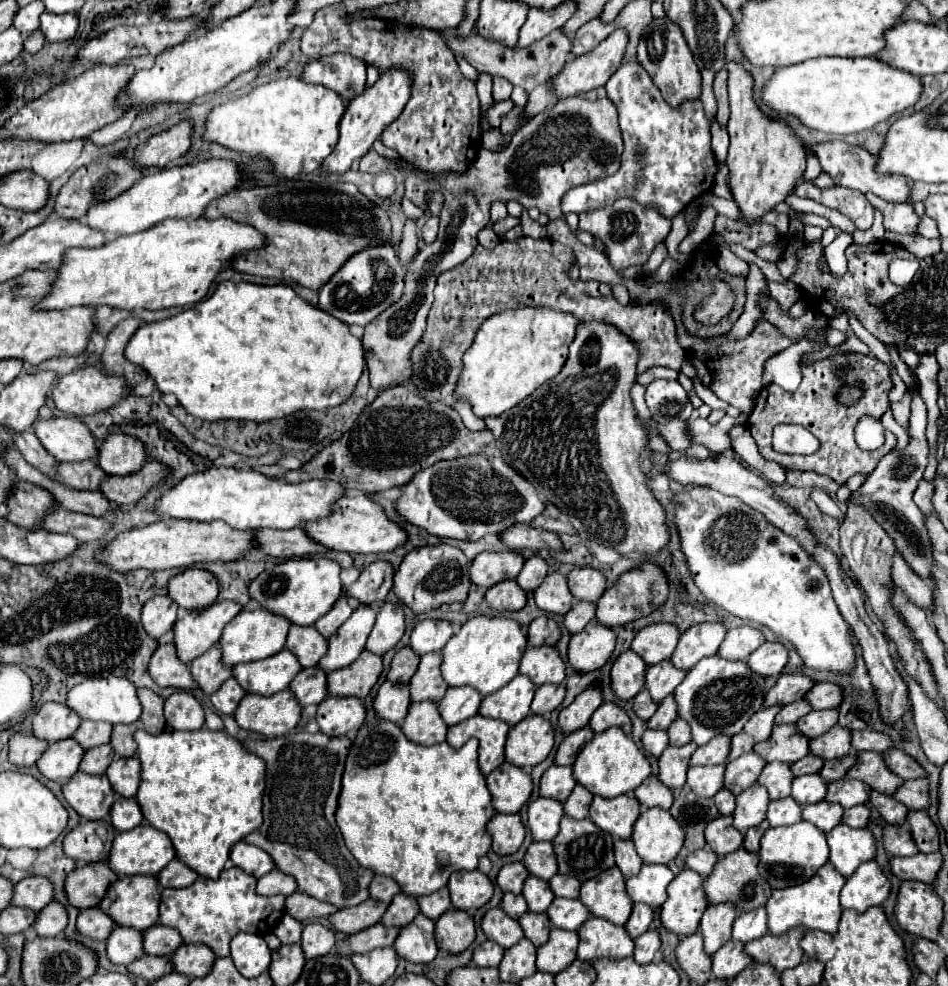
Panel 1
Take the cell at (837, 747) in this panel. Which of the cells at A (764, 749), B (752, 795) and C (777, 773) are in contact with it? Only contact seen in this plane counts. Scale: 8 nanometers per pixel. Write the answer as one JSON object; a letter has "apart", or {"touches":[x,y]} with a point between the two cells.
{"A":{"touches":[808,747]},"B":"apart","C":"apart"}

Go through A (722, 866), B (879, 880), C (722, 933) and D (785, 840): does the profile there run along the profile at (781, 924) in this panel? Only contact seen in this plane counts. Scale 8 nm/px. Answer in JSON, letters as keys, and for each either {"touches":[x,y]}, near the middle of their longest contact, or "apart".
{"A":{"touches":[768,897]},"B":{"touches":[839,895]},"C":"apart","D":{"touches":[803,881]}}

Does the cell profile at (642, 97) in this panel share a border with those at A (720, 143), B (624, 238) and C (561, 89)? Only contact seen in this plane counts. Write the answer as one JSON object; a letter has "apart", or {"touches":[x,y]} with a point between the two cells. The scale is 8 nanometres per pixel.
{"A":{"touches":[710,145]},"B":{"touches":[635,200]},"C":{"touches":[614,72]}}

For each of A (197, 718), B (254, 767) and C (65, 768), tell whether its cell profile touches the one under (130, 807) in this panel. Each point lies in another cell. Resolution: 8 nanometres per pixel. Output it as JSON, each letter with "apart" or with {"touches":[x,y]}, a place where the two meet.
{"A":"apart","B":{"touches":[139,808]},"C":"apart"}

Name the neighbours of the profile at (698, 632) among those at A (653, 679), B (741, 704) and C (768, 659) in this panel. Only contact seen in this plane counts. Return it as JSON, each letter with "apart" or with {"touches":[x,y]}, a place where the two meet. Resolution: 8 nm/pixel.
{"A":{"touches":[675,667]},"B":{"touches":[699,660]},"C":"apart"}

